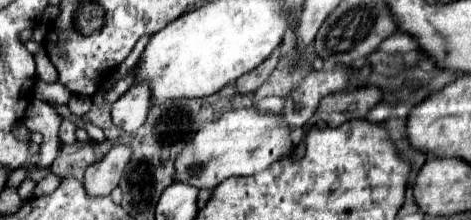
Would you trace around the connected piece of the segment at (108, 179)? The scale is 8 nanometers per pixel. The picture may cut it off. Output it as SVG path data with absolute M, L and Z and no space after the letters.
M115 145L103 159L95 161L85 171L85 189L89 195L109 195L121 181L123 169L131 159L131 147Z

